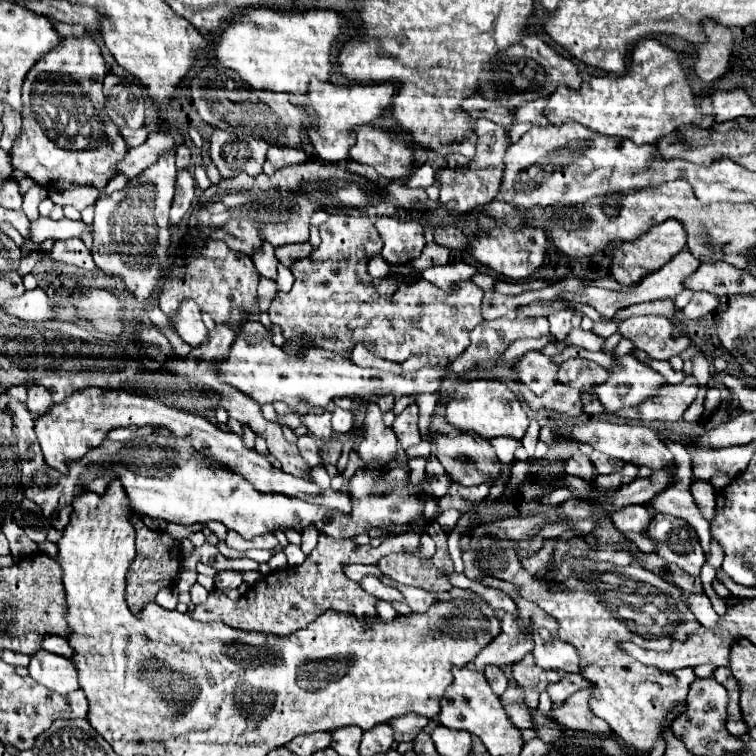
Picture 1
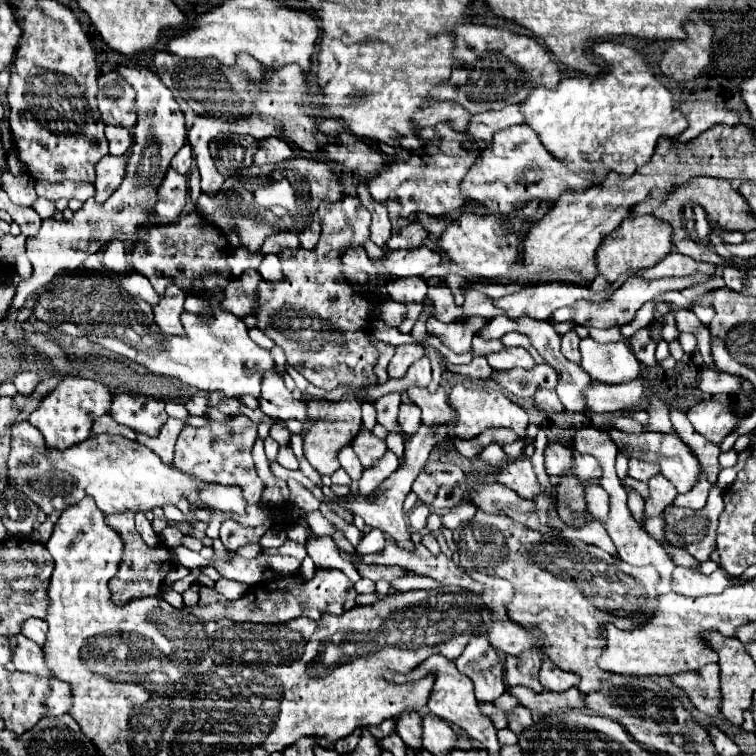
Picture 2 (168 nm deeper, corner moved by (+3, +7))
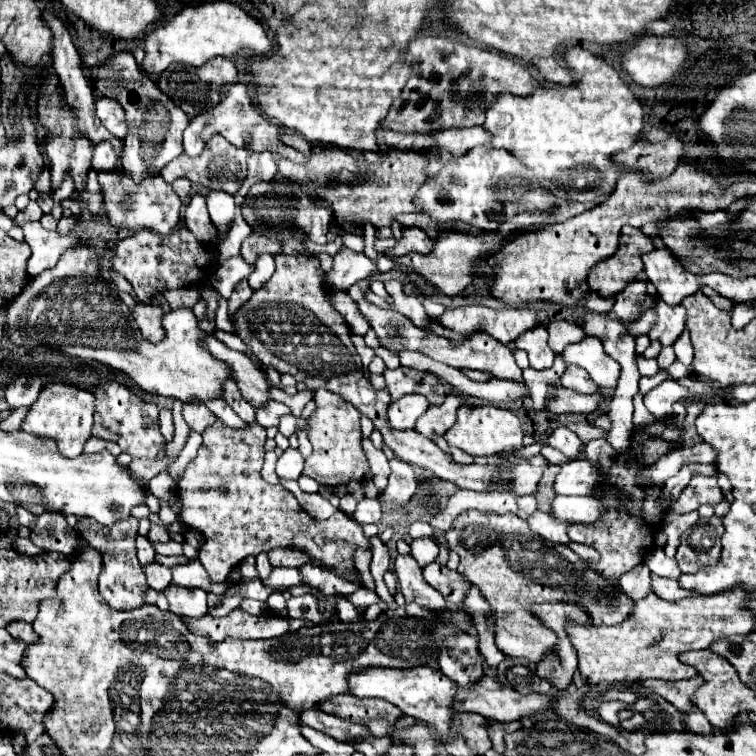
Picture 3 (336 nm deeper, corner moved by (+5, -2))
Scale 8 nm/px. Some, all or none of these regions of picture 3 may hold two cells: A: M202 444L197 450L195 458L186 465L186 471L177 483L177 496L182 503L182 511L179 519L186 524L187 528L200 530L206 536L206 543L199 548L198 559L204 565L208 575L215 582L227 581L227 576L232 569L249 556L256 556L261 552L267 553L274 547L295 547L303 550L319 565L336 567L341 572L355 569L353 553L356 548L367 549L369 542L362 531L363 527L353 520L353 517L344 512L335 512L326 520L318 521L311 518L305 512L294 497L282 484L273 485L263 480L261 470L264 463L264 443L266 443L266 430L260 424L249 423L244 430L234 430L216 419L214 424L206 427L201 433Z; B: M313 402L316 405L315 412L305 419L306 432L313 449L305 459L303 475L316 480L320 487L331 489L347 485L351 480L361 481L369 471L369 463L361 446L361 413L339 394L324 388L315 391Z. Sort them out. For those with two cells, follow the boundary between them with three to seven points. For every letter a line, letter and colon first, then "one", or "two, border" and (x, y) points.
A: one
B: one

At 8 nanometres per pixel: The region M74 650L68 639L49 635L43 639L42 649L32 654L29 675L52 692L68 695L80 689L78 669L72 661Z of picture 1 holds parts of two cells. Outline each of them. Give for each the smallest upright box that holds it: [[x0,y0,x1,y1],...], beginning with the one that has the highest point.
[[42,635,74,659],[29,649,80,695]]

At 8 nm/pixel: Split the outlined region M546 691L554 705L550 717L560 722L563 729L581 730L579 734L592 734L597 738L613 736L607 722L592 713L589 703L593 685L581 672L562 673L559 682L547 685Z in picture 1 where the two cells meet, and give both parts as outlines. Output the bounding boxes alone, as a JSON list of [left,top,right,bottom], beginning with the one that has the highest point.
[[546,672,593,707],[550,687,612,738]]

